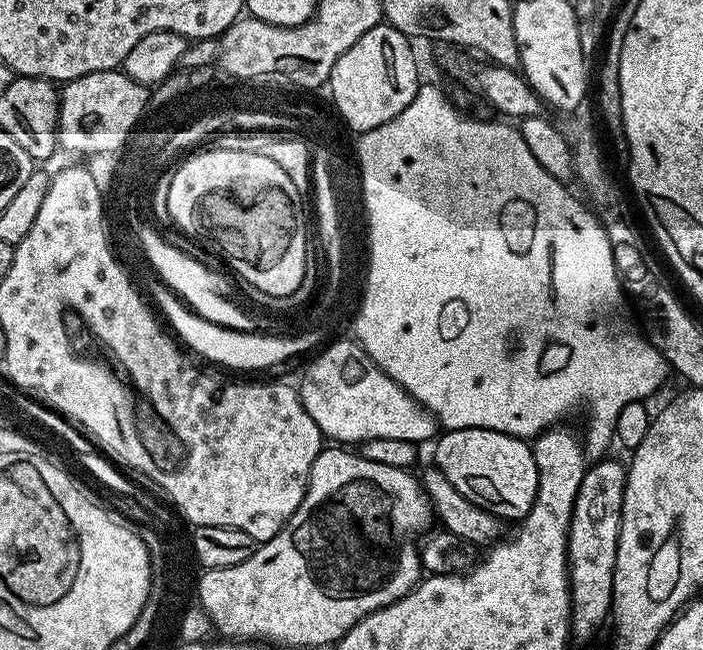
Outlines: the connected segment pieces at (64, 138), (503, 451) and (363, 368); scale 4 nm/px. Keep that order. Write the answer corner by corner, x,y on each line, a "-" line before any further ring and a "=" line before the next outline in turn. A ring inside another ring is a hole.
123,70
95,72
67,81
60,92
60,117
56,127
59,147
76,156
119,153
127,143
128,136
141,123
149,97
149,89
131,80
=
485,428
448,430
443,435
435,441
434,464
446,478
450,478
454,490
505,522
523,520
538,494
538,466
529,441
=
340,340
337,344
330,345
305,370
304,381
298,384
302,406
306,406
306,414
314,418
320,435
340,446
359,446
370,438
402,438
417,446
423,445
423,440
431,441
438,432
436,417
428,409
417,404
416,399
406,389
394,382
394,378
390,378
390,374
383,372
365,354
359,343
349,340

